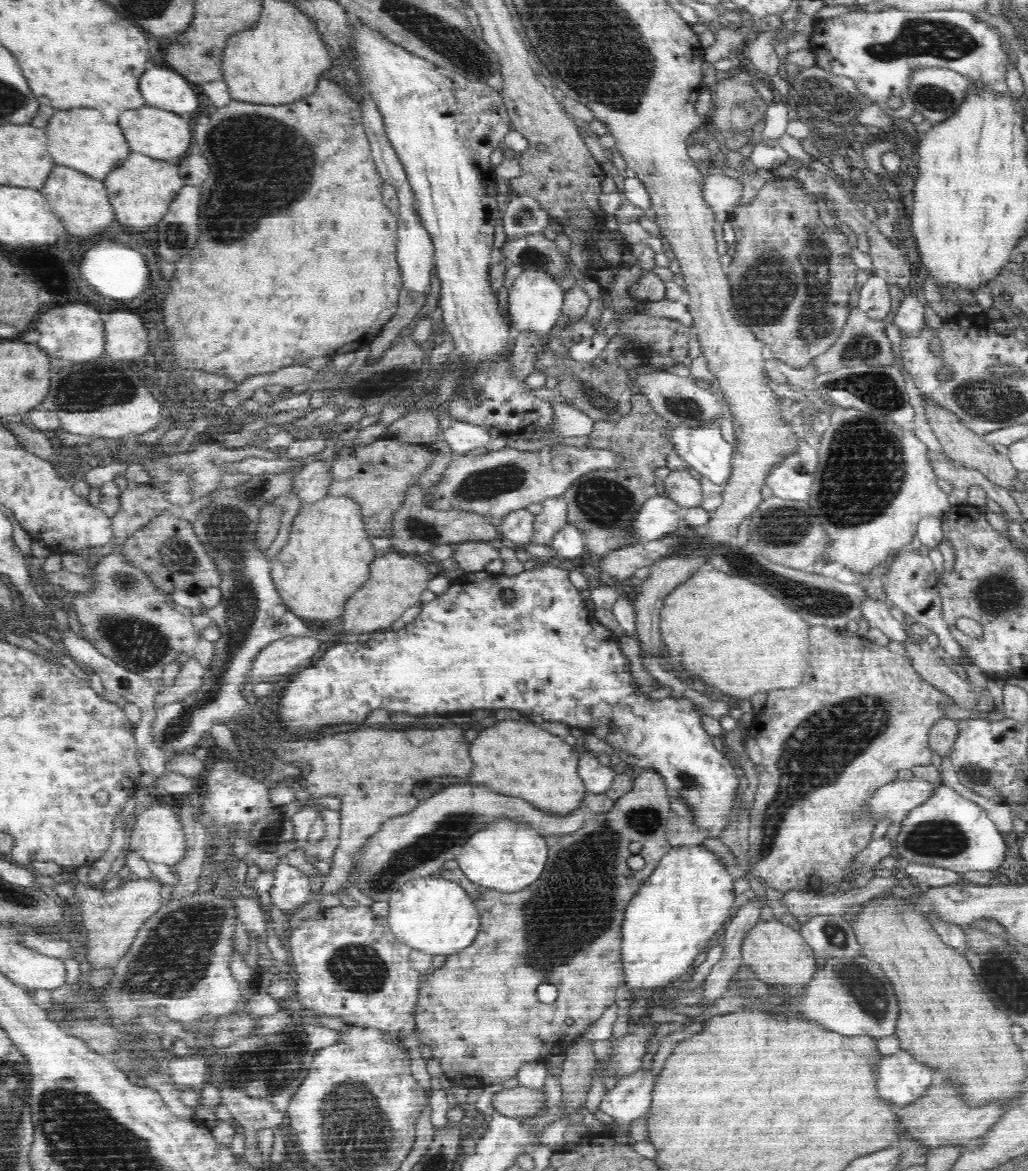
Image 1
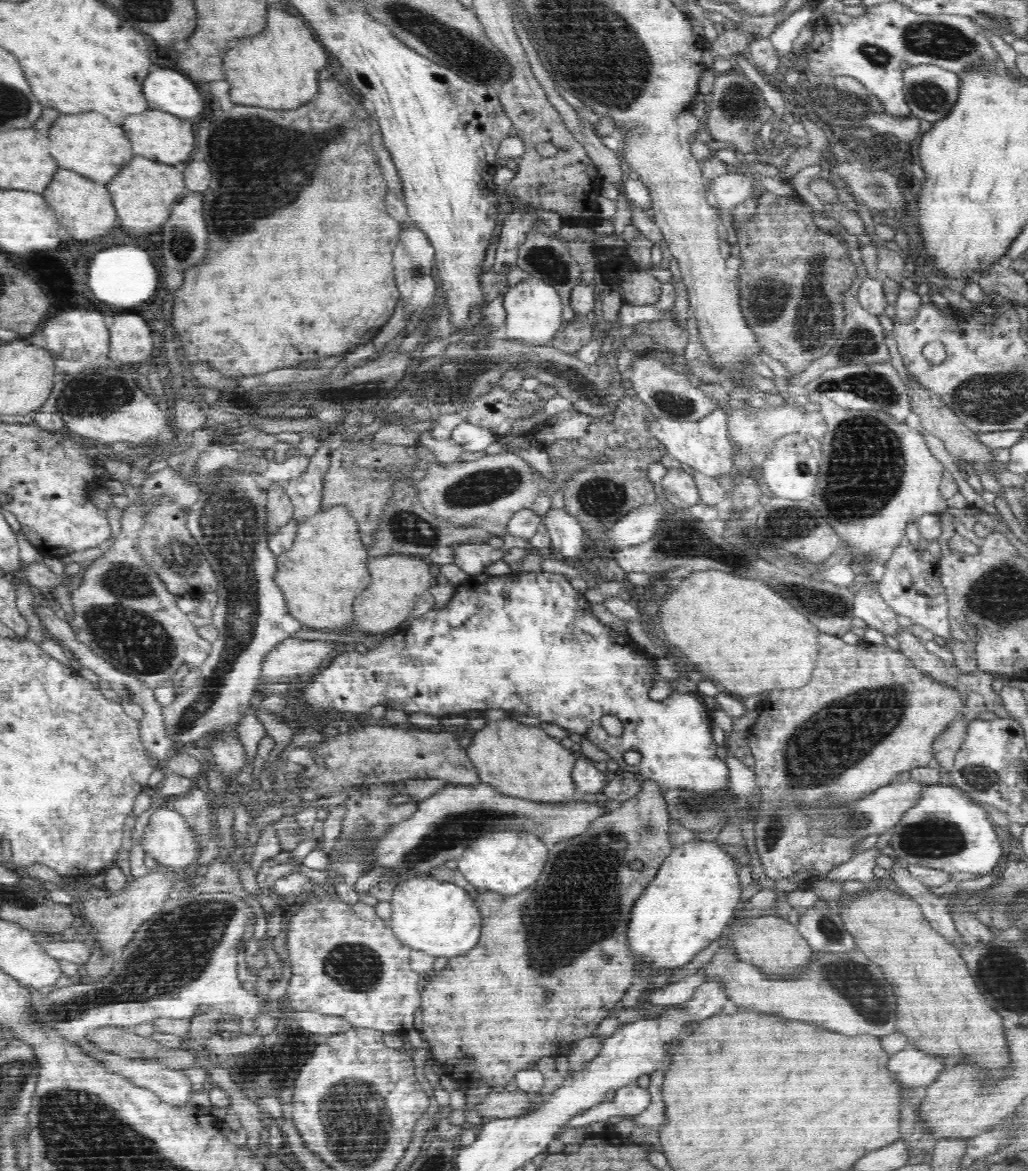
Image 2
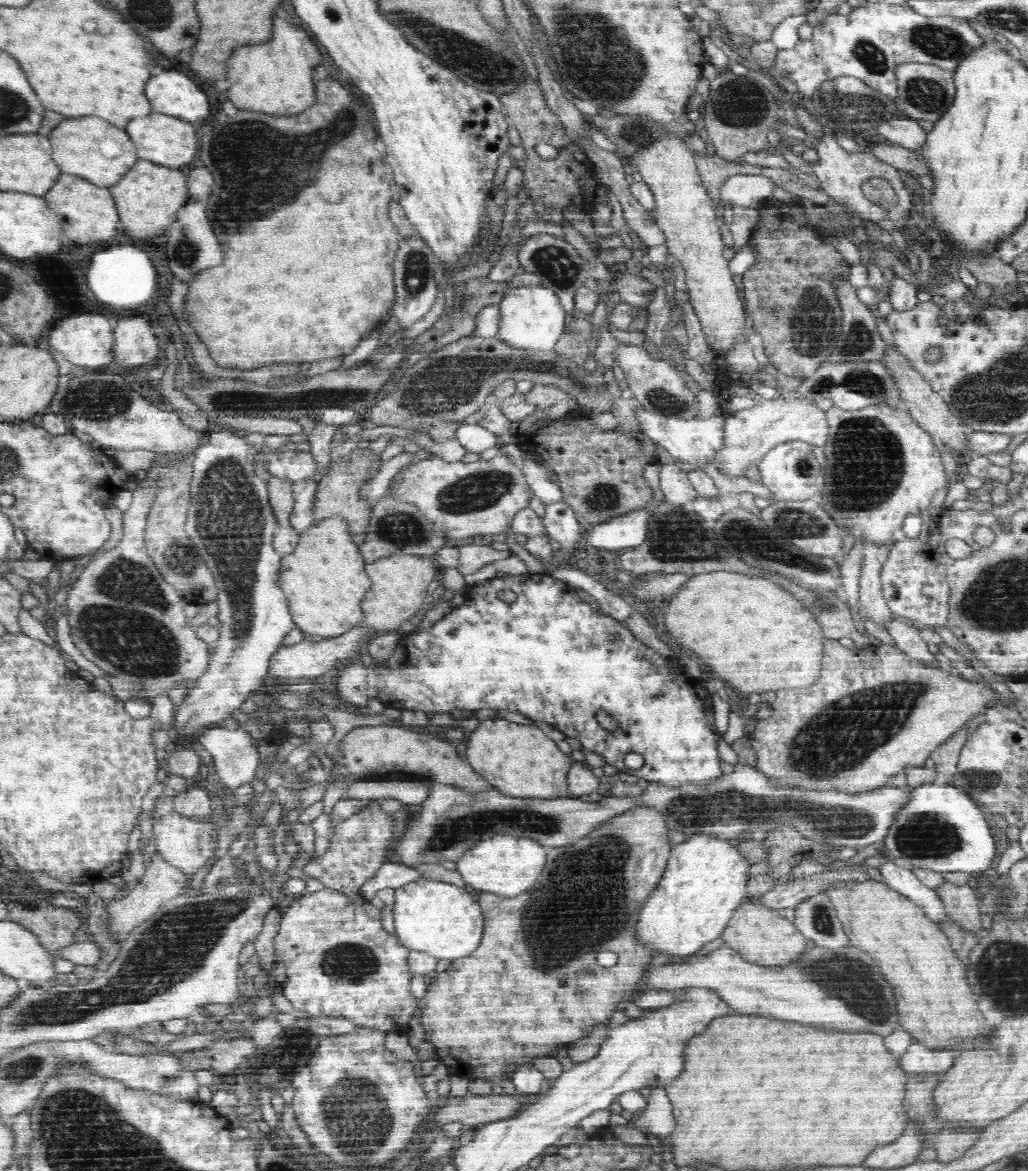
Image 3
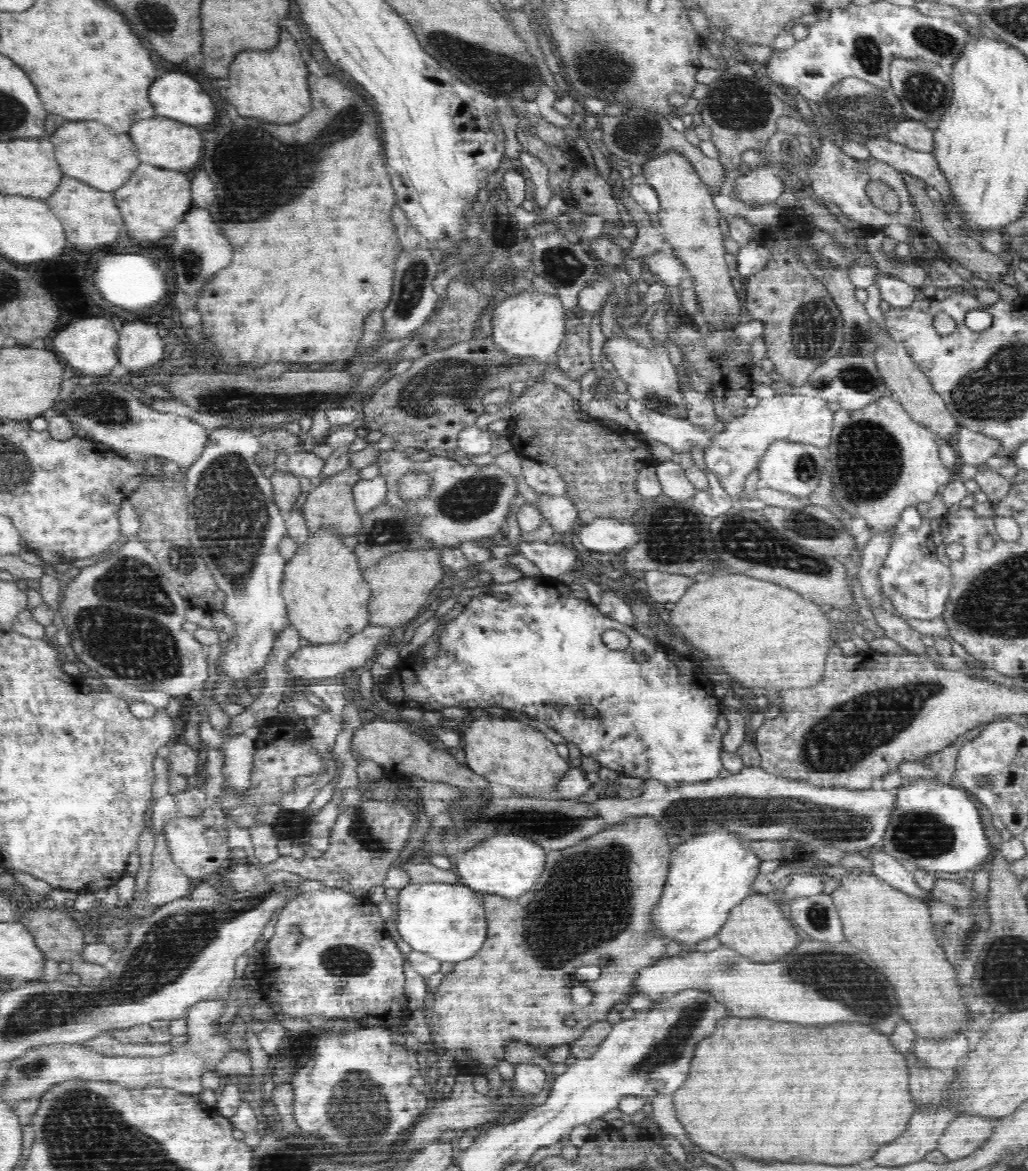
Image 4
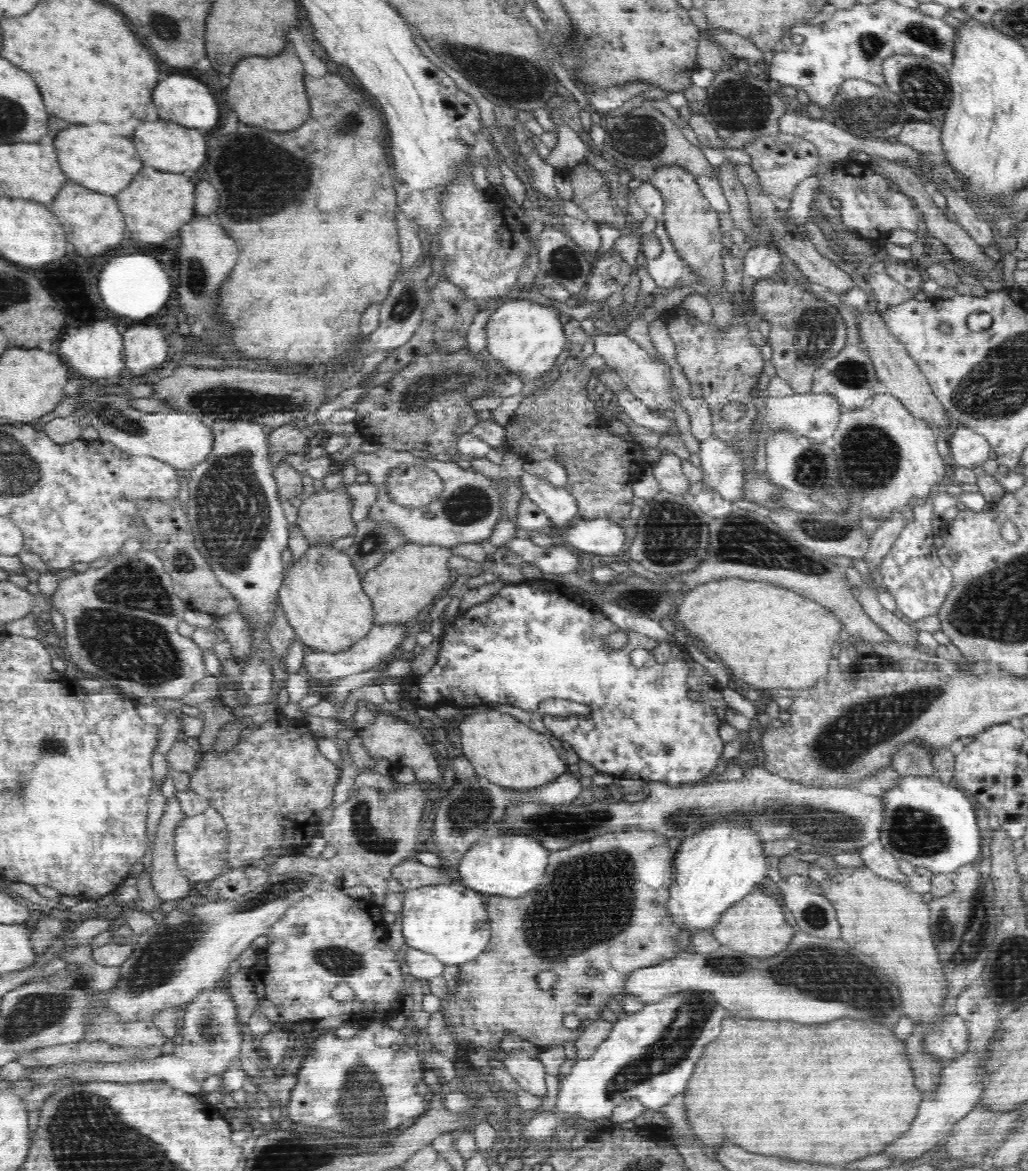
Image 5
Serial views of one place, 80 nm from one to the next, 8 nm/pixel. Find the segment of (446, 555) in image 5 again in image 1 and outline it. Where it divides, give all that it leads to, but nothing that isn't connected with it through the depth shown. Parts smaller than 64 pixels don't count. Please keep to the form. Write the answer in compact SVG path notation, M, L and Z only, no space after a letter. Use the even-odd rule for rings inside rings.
M388 552L376 558L370 566L368 582L344 604L344 632L348 636L358 636L358 632L366 635L388 629L408 608L420 602L422 593L428 589L429 580L423 560L411 554Z

